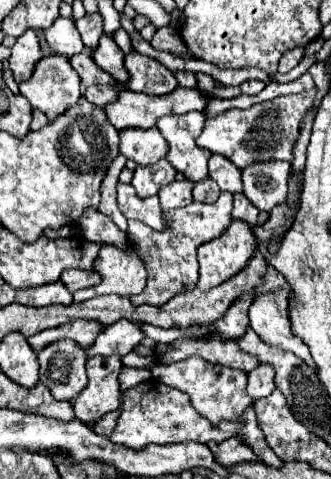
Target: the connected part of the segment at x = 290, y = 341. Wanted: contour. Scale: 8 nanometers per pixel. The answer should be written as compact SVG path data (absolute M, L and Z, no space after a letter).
M289 286L277 288L277 292L257 296L257 300L253 300L253 304L249 306L251 328L265 344L295 352L301 360L305 360L311 368L315 368L309 348L305 348L301 338L291 334L287 300L289 300Z

